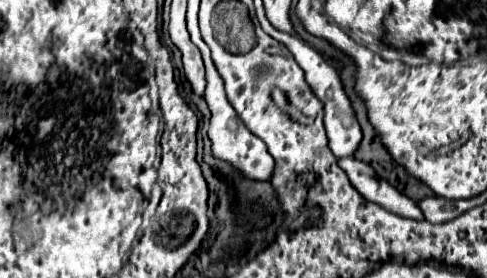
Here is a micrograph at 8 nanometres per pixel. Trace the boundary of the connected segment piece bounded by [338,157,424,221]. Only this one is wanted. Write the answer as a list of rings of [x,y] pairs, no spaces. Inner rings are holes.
[[[354,157],[338,159],[338,165],[348,175],[352,187],[366,201],[372,201],[372,203],[376,203],[376,205],[384,207],[386,211],[390,211],[394,215],[400,215],[400,217],[408,217],[408,219],[416,219],[416,221],[424,219],[420,207],[410,197],[396,191],[388,181],[378,177],[376,171],[370,165],[362,163]]]

